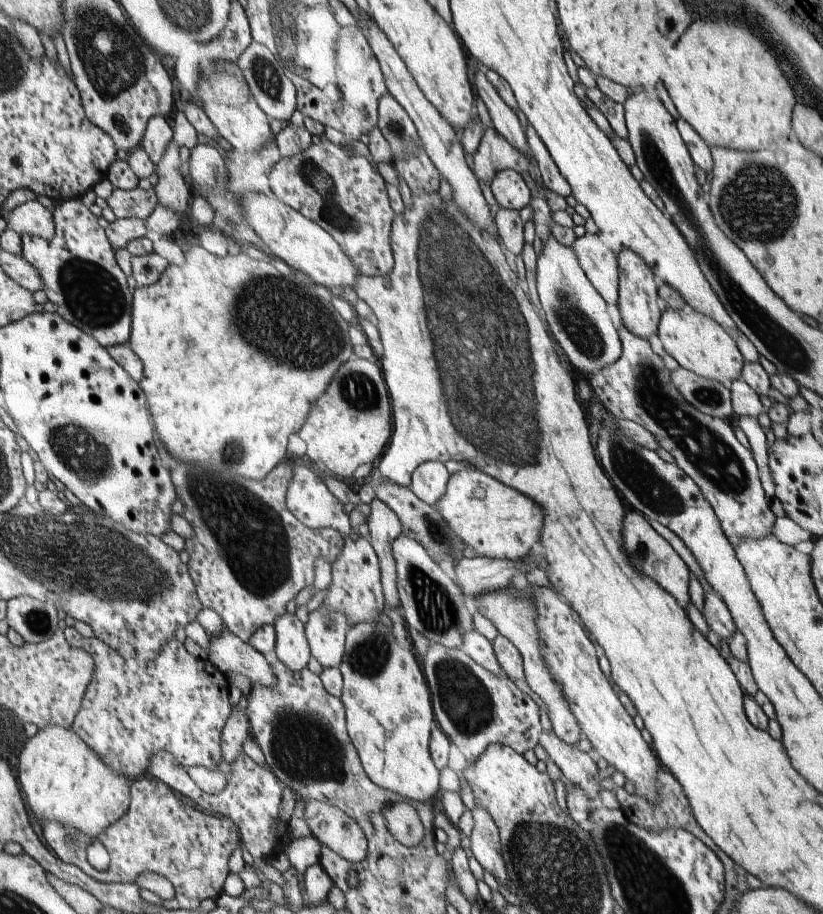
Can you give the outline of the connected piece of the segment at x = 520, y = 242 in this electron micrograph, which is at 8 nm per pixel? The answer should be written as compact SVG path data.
M500 207L493 218L496 222L498 235L502 244L516 255L523 251L524 241L524 224L520 217L519 210L507 209Z

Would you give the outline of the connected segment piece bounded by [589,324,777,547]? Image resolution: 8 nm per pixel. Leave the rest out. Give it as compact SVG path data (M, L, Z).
M623 324L618 326L617 331L622 345L620 358L589 376L594 400L601 402L605 410L615 418L637 422L656 437L659 445L670 452L676 464L700 487L734 547L743 539L759 539L772 535L777 517L770 509L770 499L763 489L754 455L736 439L733 422L704 414L692 406L680 394L677 386L674 386L671 370L664 365L662 356L653 351L651 343L630 332Z

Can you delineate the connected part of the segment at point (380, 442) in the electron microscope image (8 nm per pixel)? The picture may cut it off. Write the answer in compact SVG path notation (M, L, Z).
M352 353L350 360L338 368L330 386L325 394L311 409L307 422L303 425L298 435L306 442L307 450L305 459L316 462L325 470L330 470L332 475L340 478L350 478L362 464L374 462L386 444L390 442L393 429L393 414L389 390L385 383L380 365L372 364L368 360Z

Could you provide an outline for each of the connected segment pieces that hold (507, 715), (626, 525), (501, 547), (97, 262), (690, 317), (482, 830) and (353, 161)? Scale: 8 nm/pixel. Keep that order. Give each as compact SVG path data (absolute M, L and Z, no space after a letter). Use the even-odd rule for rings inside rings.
M440 643L428 647L426 655L421 658L421 667L430 689L437 726L445 732L450 742L459 746L468 763L473 763L491 744L511 745L520 754L524 754L539 743L543 733L540 707L505 673L490 672L486 667L474 662L462 647L448 648Z
M632 510L625 514L623 518L623 543L635 569L652 577L667 593L673 594L686 611L687 605L690 603L689 582L691 572L686 563L682 561L682 557L661 534L652 528L642 513Z
M462 469L449 475L446 490L434 507L439 510L442 518L458 535L464 546L472 548L479 557L510 561L515 564L517 569L522 570L529 584L538 587L546 586L556 592L556 588L550 584L544 570L538 567L528 569L526 564L524 564L525 557L530 552L530 548L534 546L534 542L541 540L544 526L543 510L534 501L531 501L530 498L509 486L503 485L495 478L478 469Z
M78 199L59 203L52 213L55 222L52 238L24 233L21 236L23 257L41 274L43 290L62 318L97 338L103 347L125 343L131 337L134 290L128 286L127 276L116 262L113 245L104 234L104 228L98 224L98 218L86 208L86 204Z
M682 306L678 309L663 307L657 326L657 340L663 344L680 367L695 372L698 376L730 384L741 376L744 360L731 334L713 318L697 310Z
M476 803L472 811L475 821L471 838L471 850L484 870L494 875L498 883L508 888L509 878L502 858L499 830L487 810Z
M322 136L319 142L312 143L306 150L291 157L281 157L270 173L269 183L273 196L329 231L360 275L384 276L392 270L394 259L390 233L395 213L390 207L385 180L365 157L352 154L349 149L334 145Z

